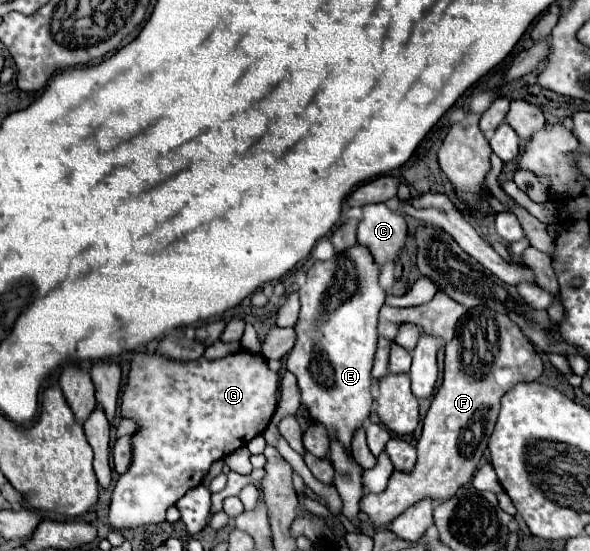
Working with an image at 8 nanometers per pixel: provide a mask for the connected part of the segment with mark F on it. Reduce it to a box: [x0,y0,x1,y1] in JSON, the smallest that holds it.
[359,307,543,529]

